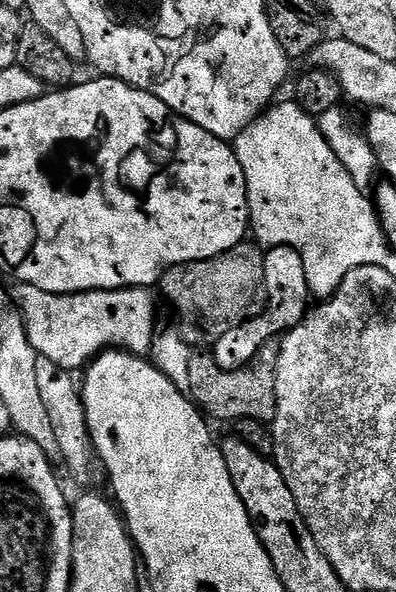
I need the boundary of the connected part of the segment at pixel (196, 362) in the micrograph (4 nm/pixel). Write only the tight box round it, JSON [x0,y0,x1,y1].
[188,339,281,422]

